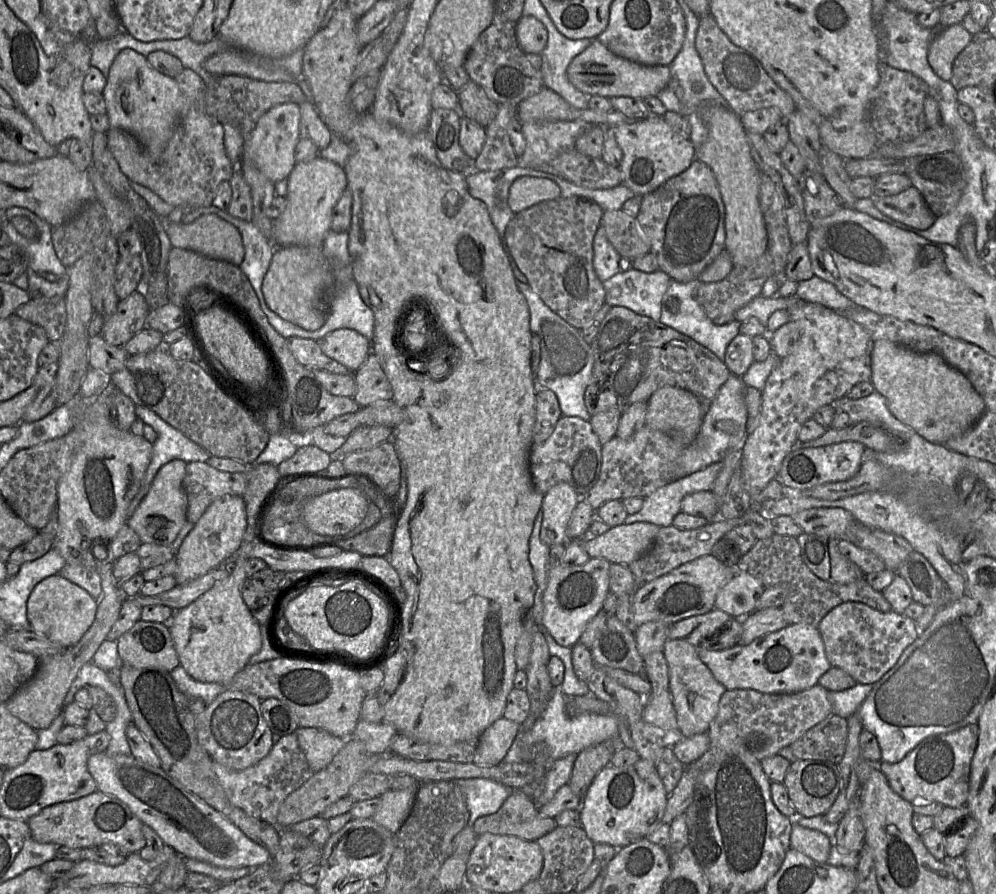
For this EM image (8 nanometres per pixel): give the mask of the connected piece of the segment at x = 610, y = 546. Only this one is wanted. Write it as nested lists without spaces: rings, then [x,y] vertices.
[[[649,522],[624,523],[610,527],[601,535],[586,536],[584,547],[590,558],[628,565],[651,548],[659,529]]]

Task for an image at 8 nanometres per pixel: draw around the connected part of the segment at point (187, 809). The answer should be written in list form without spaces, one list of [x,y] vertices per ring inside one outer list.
[[[105,752],[91,755],[87,761],[87,766],[98,791],[115,797],[126,804],[143,824],[148,825],[157,833],[166,846],[172,848],[176,854],[184,859],[195,859],[222,868],[247,867],[251,869],[271,861],[272,856],[267,849],[250,840],[224,815],[188,791],[161,767],[153,767],[143,763],[132,755],[109,755]]]

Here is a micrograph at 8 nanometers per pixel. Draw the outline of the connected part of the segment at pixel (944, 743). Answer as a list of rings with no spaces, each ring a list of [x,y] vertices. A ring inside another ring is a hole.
[[[969,724],[949,733],[929,736],[900,762],[880,762],[878,766],[893,791],[909,802],[939,802],[945,807],[964,806],[968,801],[971,762],[978,735],[977,724]]]

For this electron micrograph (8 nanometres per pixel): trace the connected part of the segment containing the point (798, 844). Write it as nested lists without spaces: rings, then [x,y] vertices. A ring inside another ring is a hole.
[[[797,823],[792,825],[791,848],[820,863],[828,863],[832,840],[824,833],[805,828]]]

